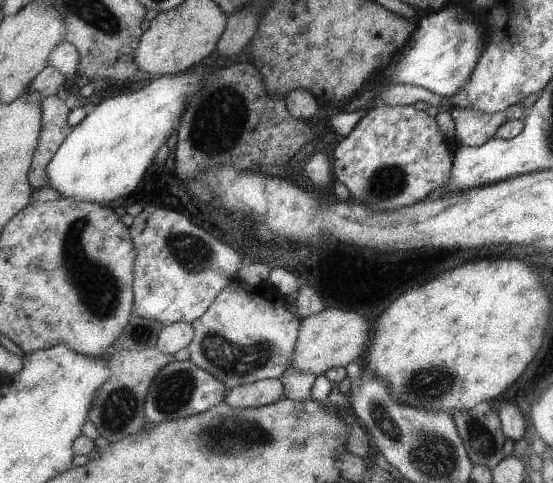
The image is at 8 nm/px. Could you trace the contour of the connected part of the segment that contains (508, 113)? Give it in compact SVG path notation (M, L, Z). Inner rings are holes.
M516 102L491 114L468 108L452 108L449 113L454 122L455 145L479 146L495 136L496 128L502 122L520 119L524 108Z

